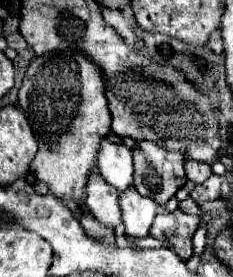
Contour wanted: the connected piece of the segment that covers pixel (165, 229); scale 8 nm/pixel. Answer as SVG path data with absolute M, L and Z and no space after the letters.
M164 211L156 215L150 235L160 239L180 259L188 261L192 257L192 235L198 223L200 223L200 217L196 215L186 215L182 211L174 211L174 213Z

